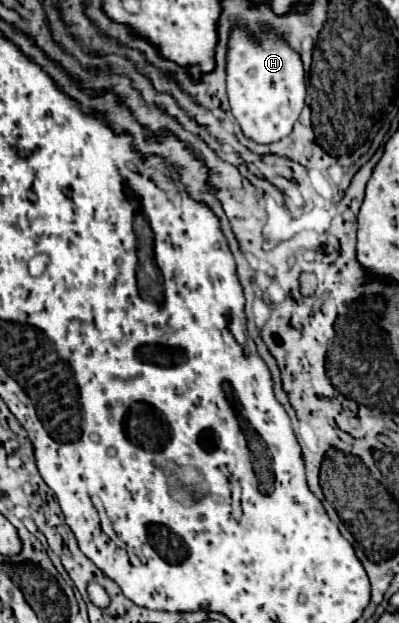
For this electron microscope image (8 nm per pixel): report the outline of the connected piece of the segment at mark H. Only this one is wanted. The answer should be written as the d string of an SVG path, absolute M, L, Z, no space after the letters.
M232 24L226 50L226 84L232 114L250 140L270 144L292 132L306 98L304 66L300 54L270 24L260 26L260 30Z

